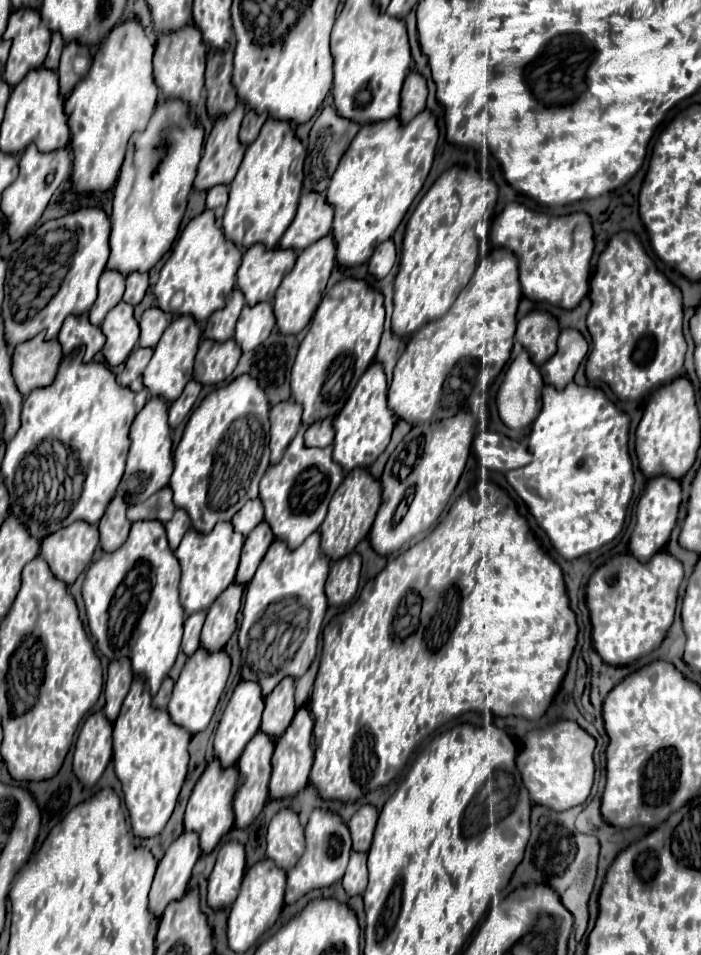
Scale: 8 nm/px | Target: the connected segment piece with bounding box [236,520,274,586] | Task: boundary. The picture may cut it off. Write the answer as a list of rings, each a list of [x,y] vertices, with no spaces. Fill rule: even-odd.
[[[264,520],[246,536],[244,548],[242,548],[242,554],[240,554],[240,566],[238,566],[238,572],[236,572],[238,584],[244,586],[252,580],[252,574],[256,572],[256,566],[264,558],[272,540],[274,540],[274,534],[272,534],[268,522],[264,522]]]

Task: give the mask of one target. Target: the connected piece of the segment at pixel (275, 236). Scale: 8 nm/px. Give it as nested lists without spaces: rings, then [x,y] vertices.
[[[268,118],[258,138],[246,148],[236,178],[230,184],[230,200],[222,218],[224,236],[244,248],[260,242],[276,248],[284,230],[290,226],[302,188],[302,164],[306,158],[304,144],[296,138],[290,122]]]

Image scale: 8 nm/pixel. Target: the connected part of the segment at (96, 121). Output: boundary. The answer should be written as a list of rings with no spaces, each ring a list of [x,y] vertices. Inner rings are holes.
[[[128,18],[126,22],[114,26],[108,34],[104,44],[92,58],[88,74],[74,86],[72,94],[66,98],[66,112],[70,114],[70,146],[74,156],[72,168],[72,182],[78,192],[92,192],[92,190],[108,190],[116,182],[116,174],[120,172],[120,162],[124,160],[126,144],[130,142],[136,130],[144,130],[148,118],[152,114],[152,106],[156,106],[158,90],[152,76],[152,54],[154,44],[144,38],[144,28],[138,18]]]

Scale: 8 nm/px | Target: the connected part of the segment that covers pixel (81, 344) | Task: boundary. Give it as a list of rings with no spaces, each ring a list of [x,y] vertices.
[[[88,314],[68,316],[60,328],[58,342],[62,344],[62,352],[68,354],[76,348],[84,348],[84,362],[90,362],[94,354],[104,346],[106,338],[100,326],[94,326],[88,320]]]

